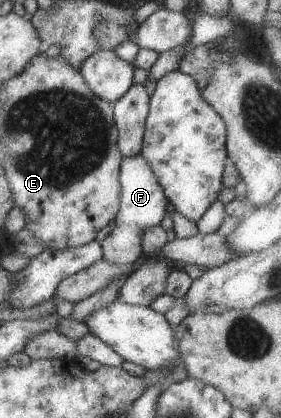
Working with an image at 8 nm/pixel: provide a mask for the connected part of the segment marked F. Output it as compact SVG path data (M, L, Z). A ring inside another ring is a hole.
M140 153L122 157L118 172L120 201L115 224L110 234L100 244L102 258L108 263L130 265L142 254L141 233L150 226L159 225L169 210L169 202L159 186L149 163Z

